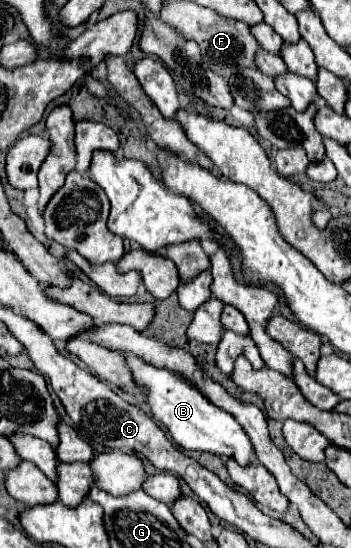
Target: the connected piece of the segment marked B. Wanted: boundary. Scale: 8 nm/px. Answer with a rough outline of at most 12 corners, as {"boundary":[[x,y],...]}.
{"boundary":[[135,355],[149,409],[183,447],[259,463],[235,417]]}

